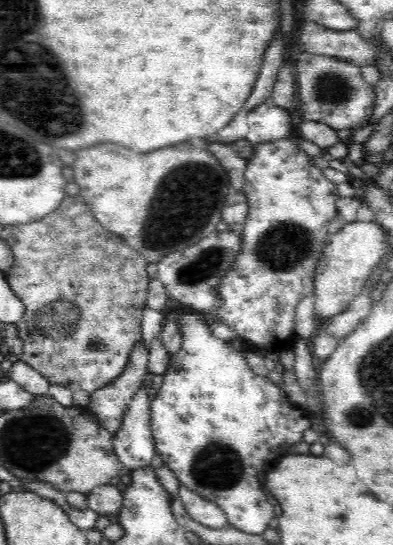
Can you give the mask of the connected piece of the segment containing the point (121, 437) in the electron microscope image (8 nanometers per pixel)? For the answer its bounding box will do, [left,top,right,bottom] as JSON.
[113,380,156,470]

